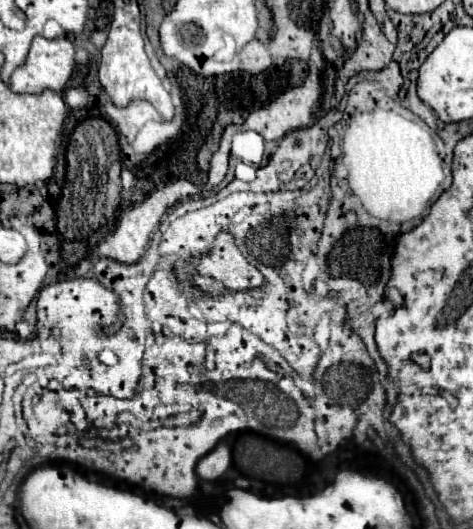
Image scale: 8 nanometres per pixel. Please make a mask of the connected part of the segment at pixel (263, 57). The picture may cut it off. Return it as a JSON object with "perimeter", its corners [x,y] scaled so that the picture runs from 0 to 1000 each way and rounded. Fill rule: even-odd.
{"perimeter":[[[531,76],[514,87],[510,102],[510,129],[531,136],[531,140],[548,140],[556,132],[564,132],[573,125],[573,106],[560,83],[552,83],[548,76]]]}

